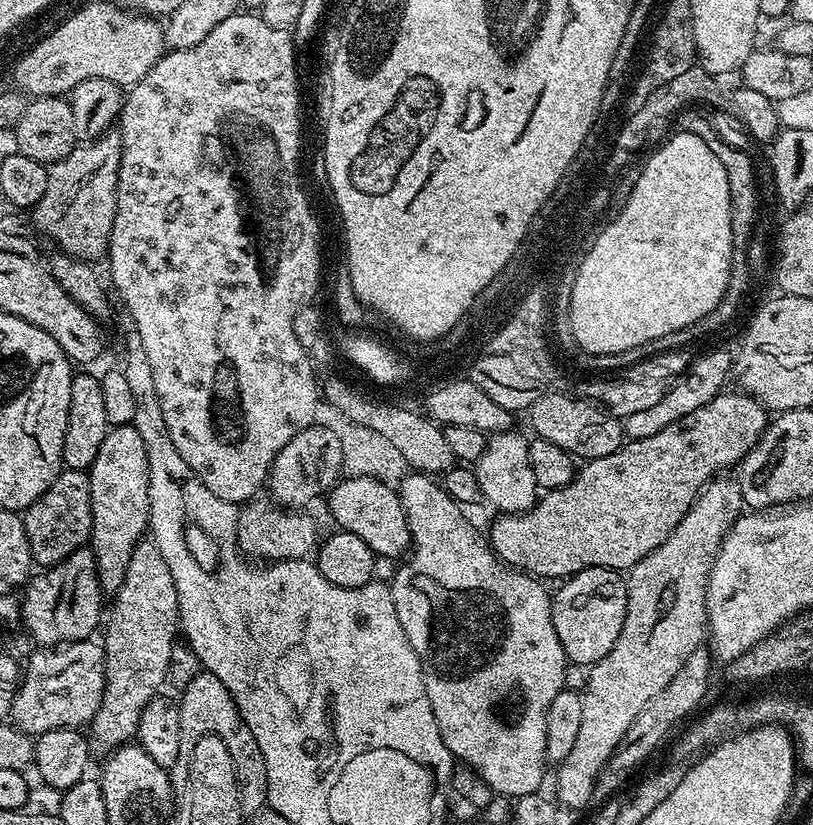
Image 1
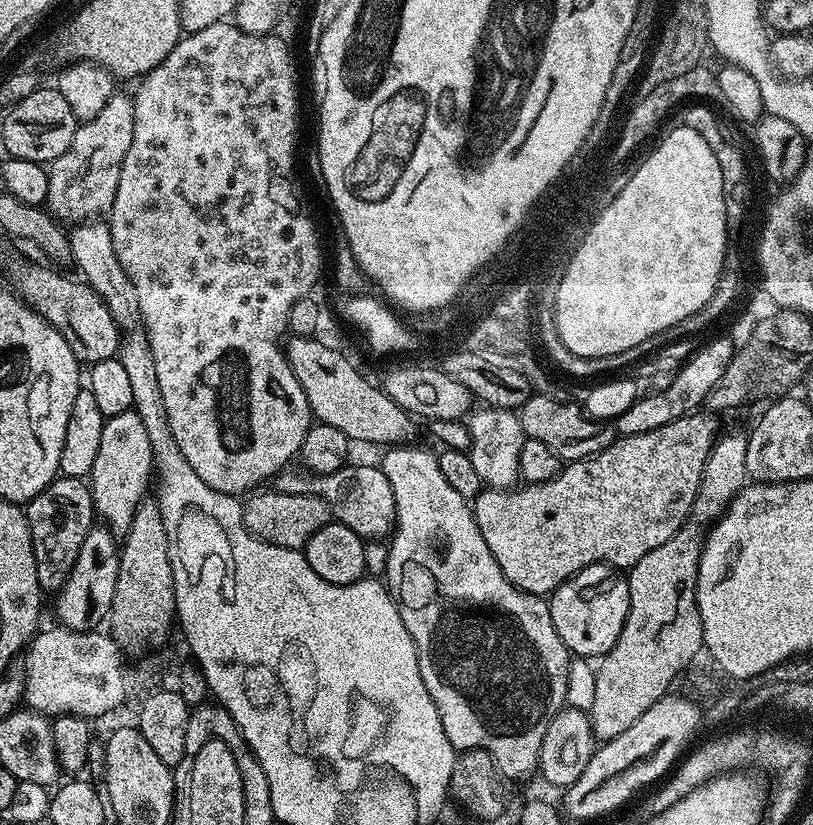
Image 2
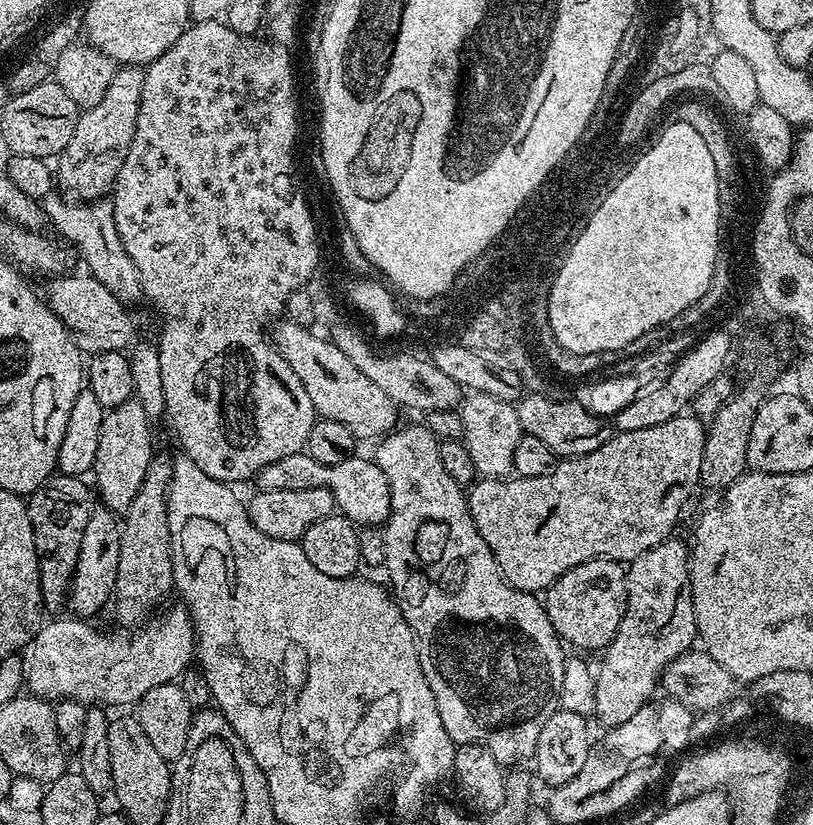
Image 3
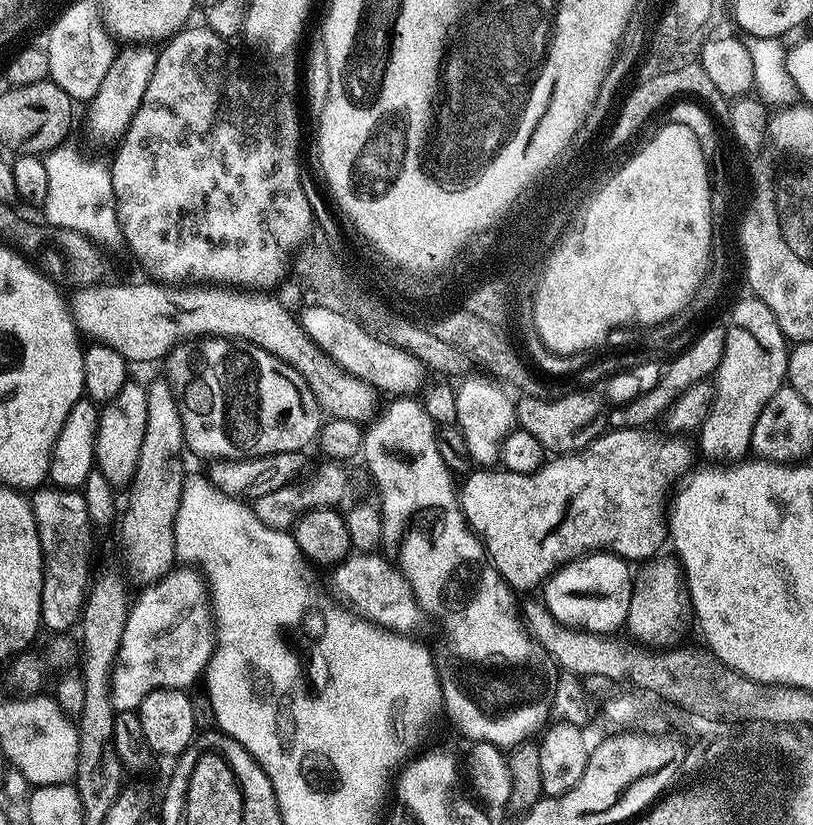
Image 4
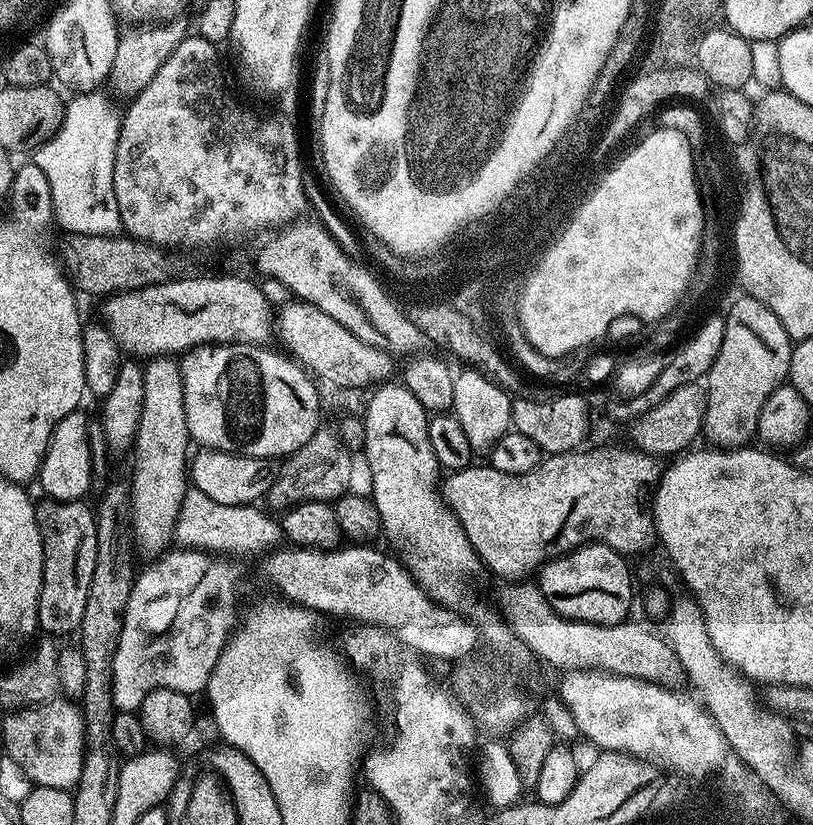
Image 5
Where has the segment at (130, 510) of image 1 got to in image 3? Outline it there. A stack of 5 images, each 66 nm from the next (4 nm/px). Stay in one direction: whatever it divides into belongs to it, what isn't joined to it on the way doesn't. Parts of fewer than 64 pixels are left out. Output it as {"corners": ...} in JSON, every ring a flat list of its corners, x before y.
{"corners":[[135,398,104,413,102,434,98,434,98,454,94,458,91,475,96,476,94,492,99,503,116,514,127,513,130,502,134,502,134,494,138,494,146,478,146,466,150,466,154,455,152,428,148,424,151,424,150,418]]}

